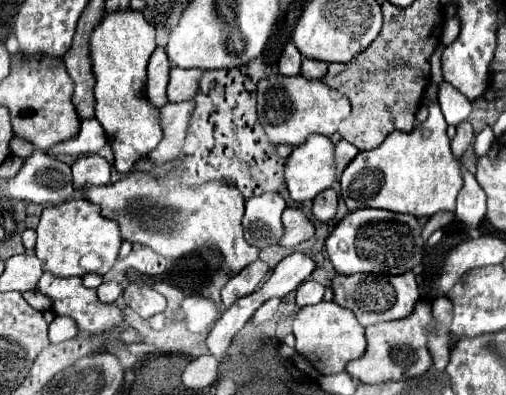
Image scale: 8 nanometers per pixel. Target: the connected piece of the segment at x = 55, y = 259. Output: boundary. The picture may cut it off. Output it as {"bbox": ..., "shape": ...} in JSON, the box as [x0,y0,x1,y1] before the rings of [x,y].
{"bbox":[35,198,121,276],"shape":[[[73,198],[59,206],[49,206],[41,214],[35,256],[43,262],[43,270],[53,272],[55,276],[83,276],[89,272],[105,274],[113,268],[119,248],[121,234],[117,224],[103,218],[99,214],[99,206],[87,202],[85,198]]]}

